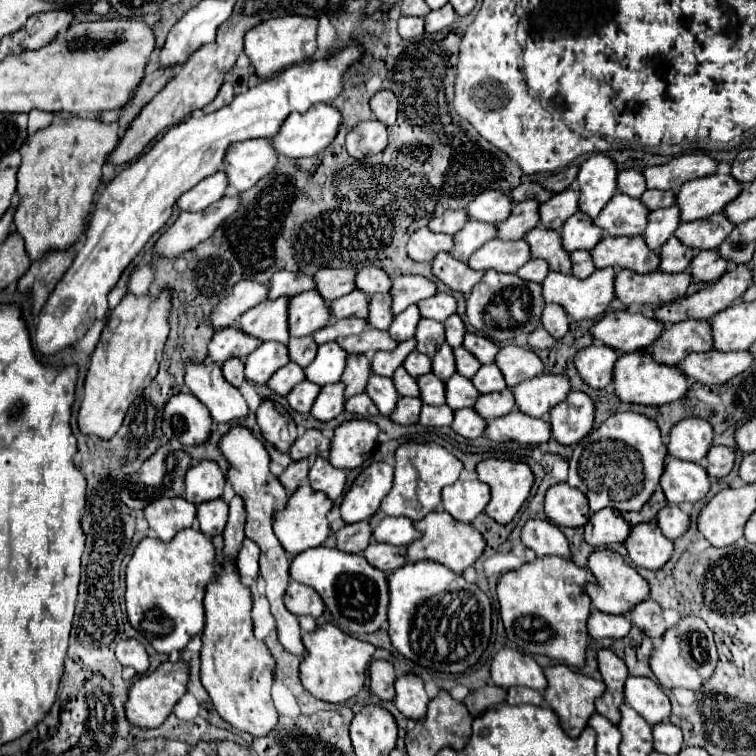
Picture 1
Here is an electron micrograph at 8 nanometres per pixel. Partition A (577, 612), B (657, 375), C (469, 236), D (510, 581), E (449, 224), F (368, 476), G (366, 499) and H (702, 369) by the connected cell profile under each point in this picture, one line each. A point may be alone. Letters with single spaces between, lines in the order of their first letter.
A D
B
C
E
F G
H

